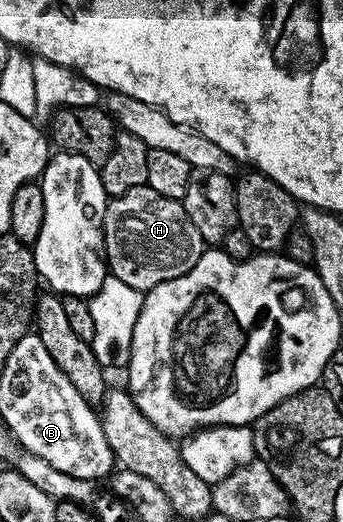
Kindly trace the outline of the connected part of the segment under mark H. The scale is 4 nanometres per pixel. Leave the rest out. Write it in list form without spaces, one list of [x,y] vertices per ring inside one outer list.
[[[145,186],[129,189],[129,193],[108,202],[103,218],[103,250],[110,274],[146,293],[165,281],[185,277],[201,261],[205,244],[180,200],[161,197]]]

